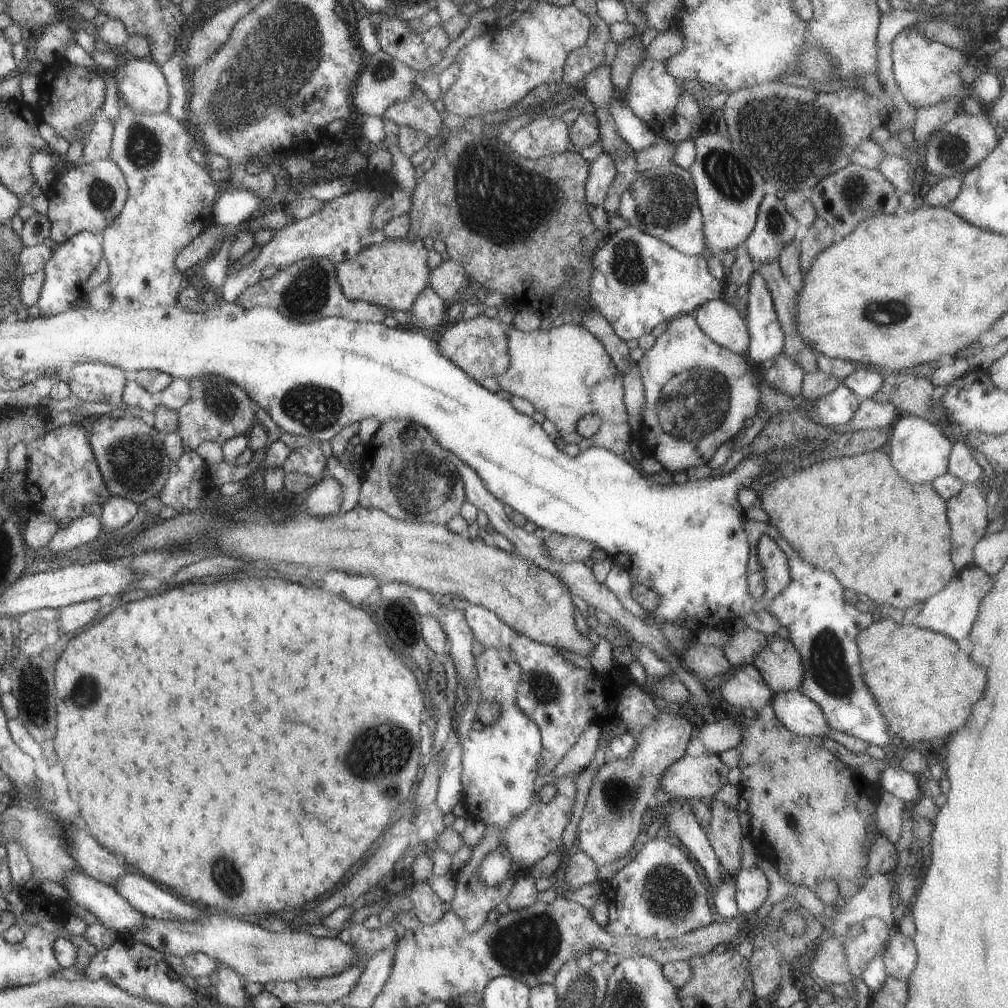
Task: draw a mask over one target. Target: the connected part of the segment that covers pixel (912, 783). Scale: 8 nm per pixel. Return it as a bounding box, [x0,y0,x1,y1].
[879,763,920,806]

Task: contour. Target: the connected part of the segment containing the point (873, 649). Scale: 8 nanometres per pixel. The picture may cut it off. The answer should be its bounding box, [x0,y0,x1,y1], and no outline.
[855,617,983,744]

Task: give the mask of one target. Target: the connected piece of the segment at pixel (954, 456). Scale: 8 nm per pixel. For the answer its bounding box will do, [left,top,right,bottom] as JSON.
[946,442,983,485]

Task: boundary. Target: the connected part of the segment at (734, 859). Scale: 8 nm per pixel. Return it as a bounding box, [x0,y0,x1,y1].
[704,798,743,876]

